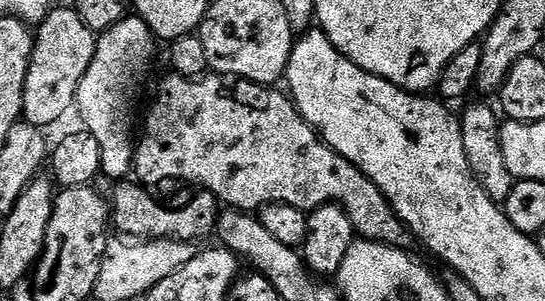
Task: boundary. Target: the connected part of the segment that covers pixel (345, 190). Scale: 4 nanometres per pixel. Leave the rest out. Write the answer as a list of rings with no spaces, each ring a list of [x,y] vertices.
[[[173,72],[167,73],[168,76],[158,86],[158,91],[154,94],[154,103],[150,106],[150,111],[146,114],[146,127],[141,127],[140,137],[137,139],[134,147],[134,170],[137,177],[142,180],[144,178],[183,178],[186,182],[195,182],[198,188],[209,190],[218,198],[219,203],[225,204],[227,207],[244,210],[247,212],[261,211],[262,207],[270,202],[279,202],[280,204],[288,204],[292,208],[300,208],[304,211],[315,210],[318,206],[327,206],[333,204],[342,206],[344,212],[352,220],[354,225],[354,233],[359,239],[367,242],[383,242],[385,246],[396,246],[399,250],[409,251],[410,245],[415,245],[416,239],[409,230],[406,229],[404,223],[396,216],[396,212],[392,208],[392,204],[388,204],[388,200],[384,196],[384,192],[380,192],[380,188],[376,188],[376,184],[372,184],[372,180],[368,180],[368,176],[364,176],[364,172],[360,172],[360,168],[356,168],[348,160],[344,160],[344,156],[340,156],[340,152],[336,152],[329,146],[327,142],[319,138],[317,132],[313,130],[307,122],[302,118],[302,114],[294,107],[293,102],[281,89],[271,88],[269,85],[261,82],[249,82],[247,78],[240,78],[231,81],[230,87],[226,90],[227,75],[215,74],[207,72],[197,78],[186,78],[183,74]]]

